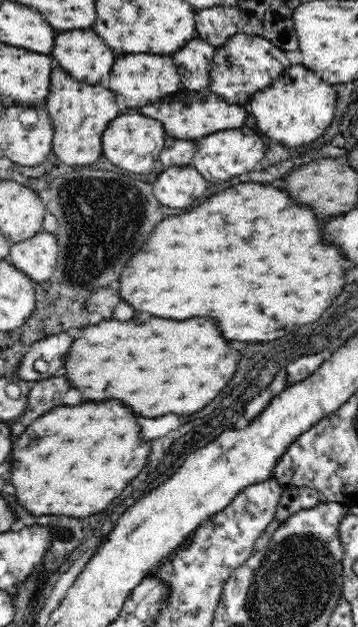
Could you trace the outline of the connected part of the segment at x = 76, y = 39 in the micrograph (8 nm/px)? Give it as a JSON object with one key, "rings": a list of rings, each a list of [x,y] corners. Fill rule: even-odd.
{"rings":[[[91,30],[59,34],[55,38],[53,58],[75,80],[104,86],[107,86],[111,62],[115,62],[111,48]]]}

